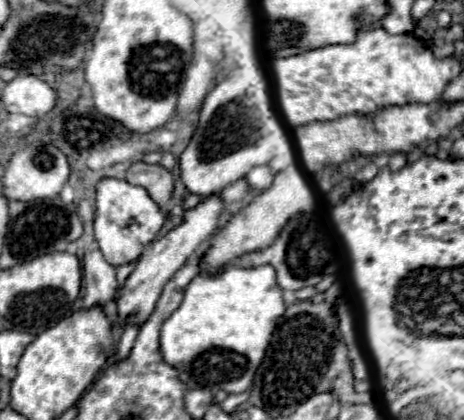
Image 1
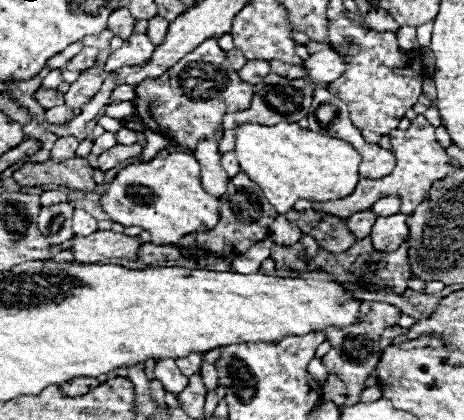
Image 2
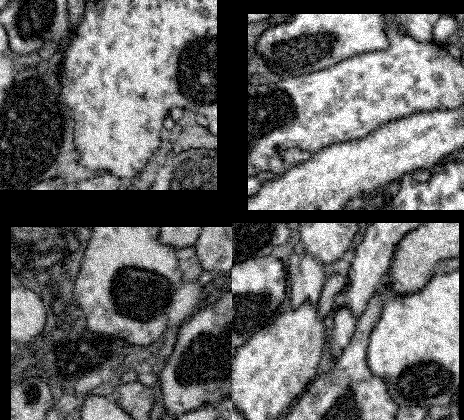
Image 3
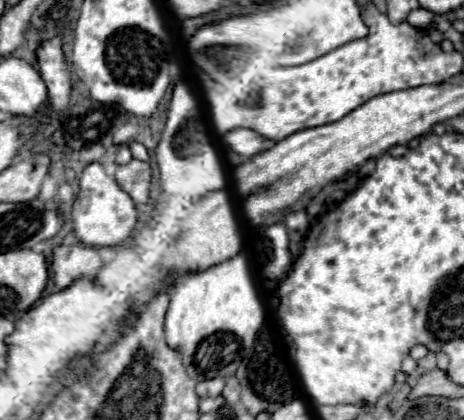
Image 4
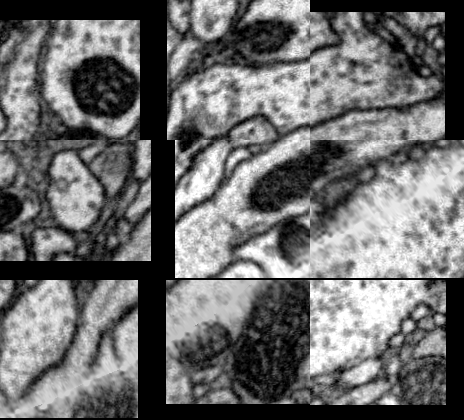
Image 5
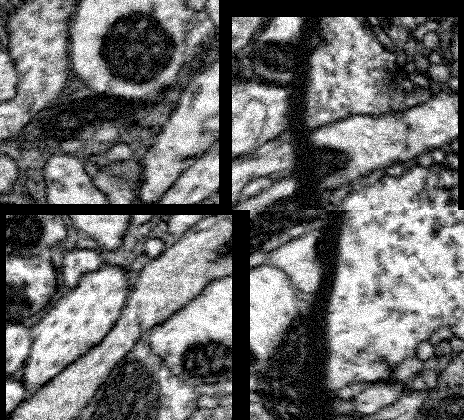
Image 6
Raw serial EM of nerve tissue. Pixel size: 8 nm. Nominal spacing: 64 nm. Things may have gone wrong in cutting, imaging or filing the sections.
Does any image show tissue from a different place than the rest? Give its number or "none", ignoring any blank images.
2

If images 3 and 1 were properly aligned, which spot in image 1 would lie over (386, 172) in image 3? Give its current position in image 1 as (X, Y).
(358, 156)

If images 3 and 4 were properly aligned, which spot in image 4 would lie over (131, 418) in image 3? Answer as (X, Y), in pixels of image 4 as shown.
(133, 192)

